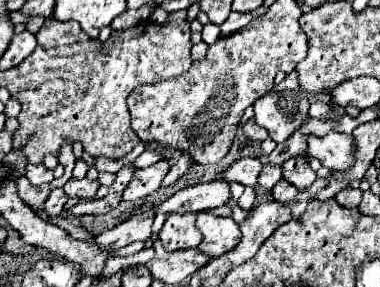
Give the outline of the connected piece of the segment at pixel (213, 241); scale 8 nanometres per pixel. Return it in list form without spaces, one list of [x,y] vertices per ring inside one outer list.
[[[198,212],[196,214],[196,228],[202,232],[202,242],[198,250],[208,258],[218,258],[240,242],[240,228],[232,218],[222,218],[212,212]]]

